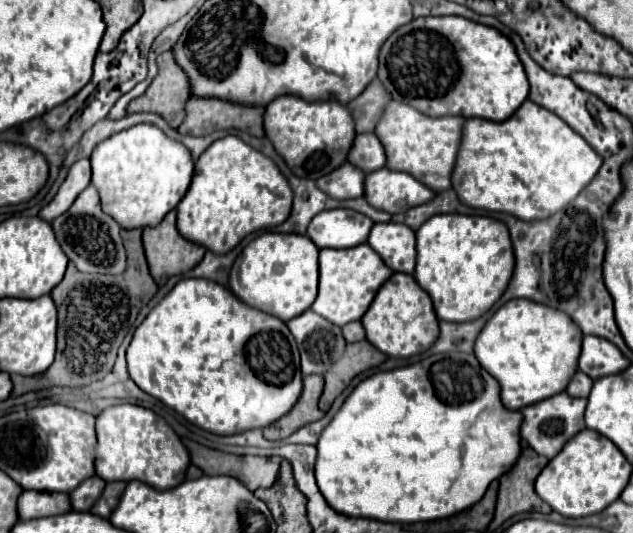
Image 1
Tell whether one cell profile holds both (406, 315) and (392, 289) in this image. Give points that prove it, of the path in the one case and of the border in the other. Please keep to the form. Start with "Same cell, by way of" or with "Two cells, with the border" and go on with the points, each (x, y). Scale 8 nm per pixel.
Same cell, by way of (397, 305)

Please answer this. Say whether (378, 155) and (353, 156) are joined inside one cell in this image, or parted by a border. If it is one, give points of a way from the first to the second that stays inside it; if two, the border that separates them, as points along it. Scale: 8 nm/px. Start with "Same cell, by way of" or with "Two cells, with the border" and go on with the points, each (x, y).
Same cell, by way of (367, 163)

